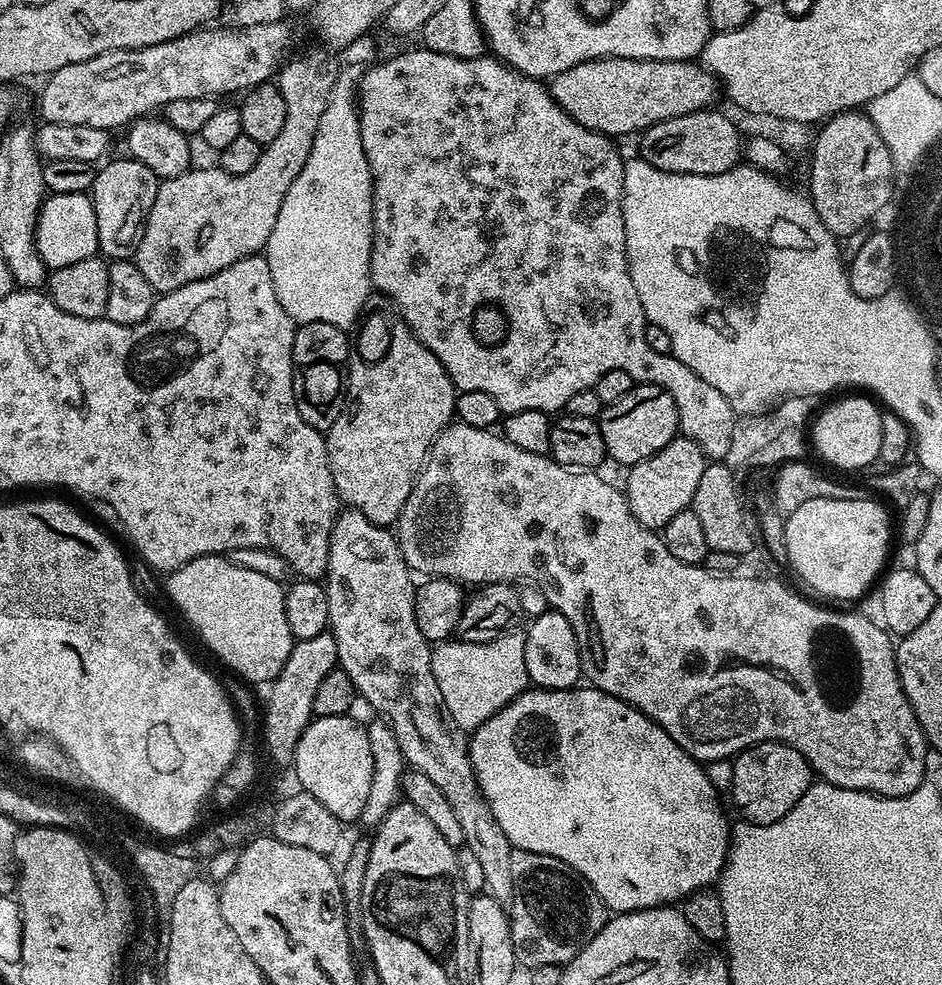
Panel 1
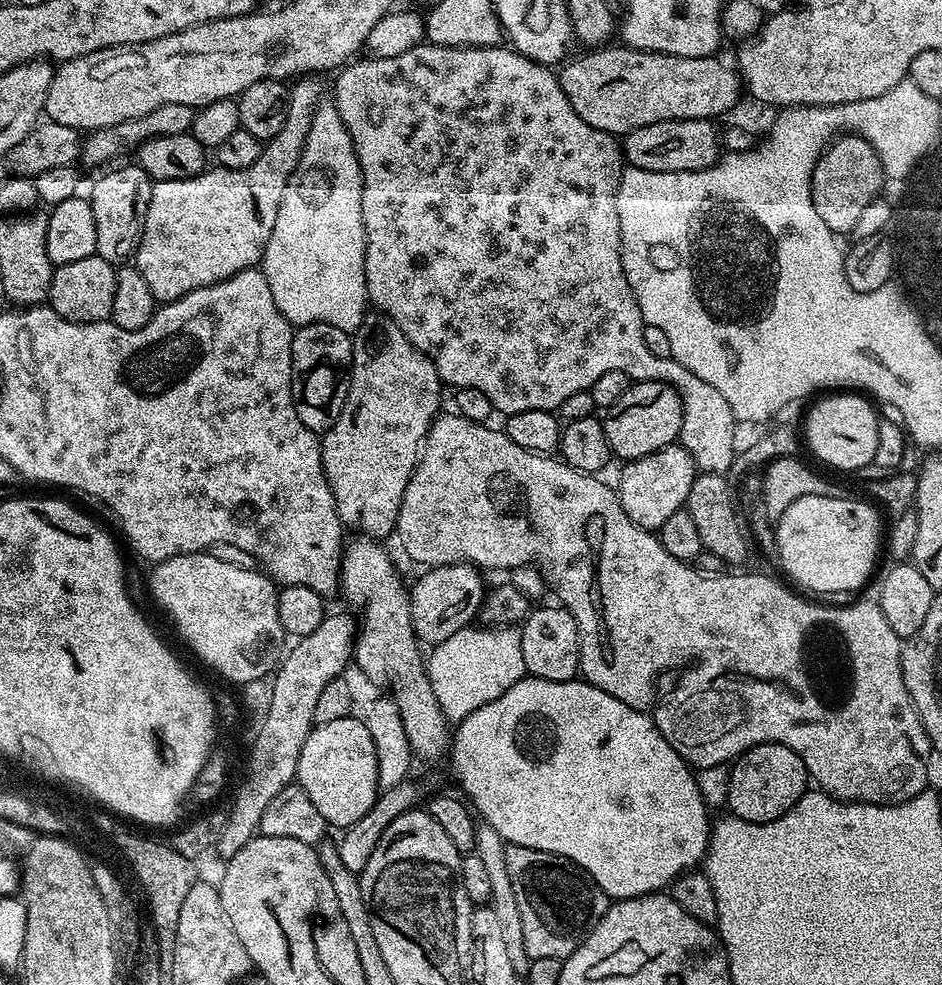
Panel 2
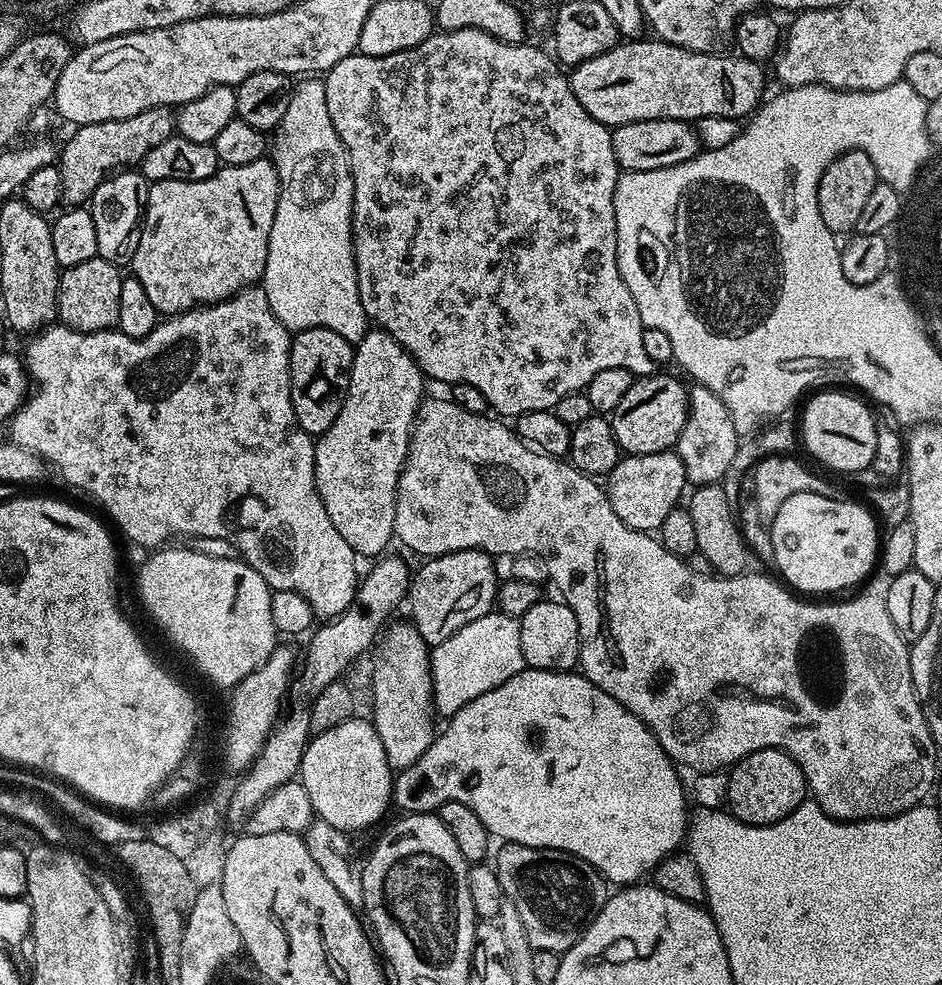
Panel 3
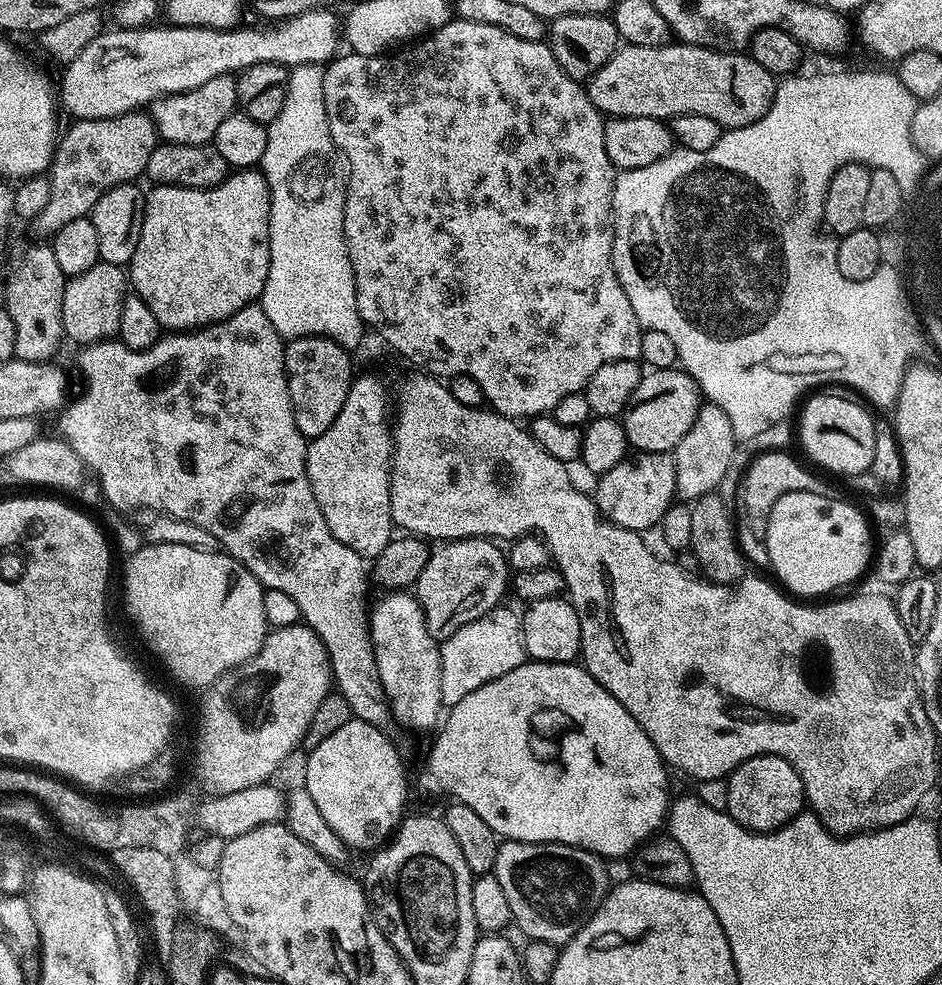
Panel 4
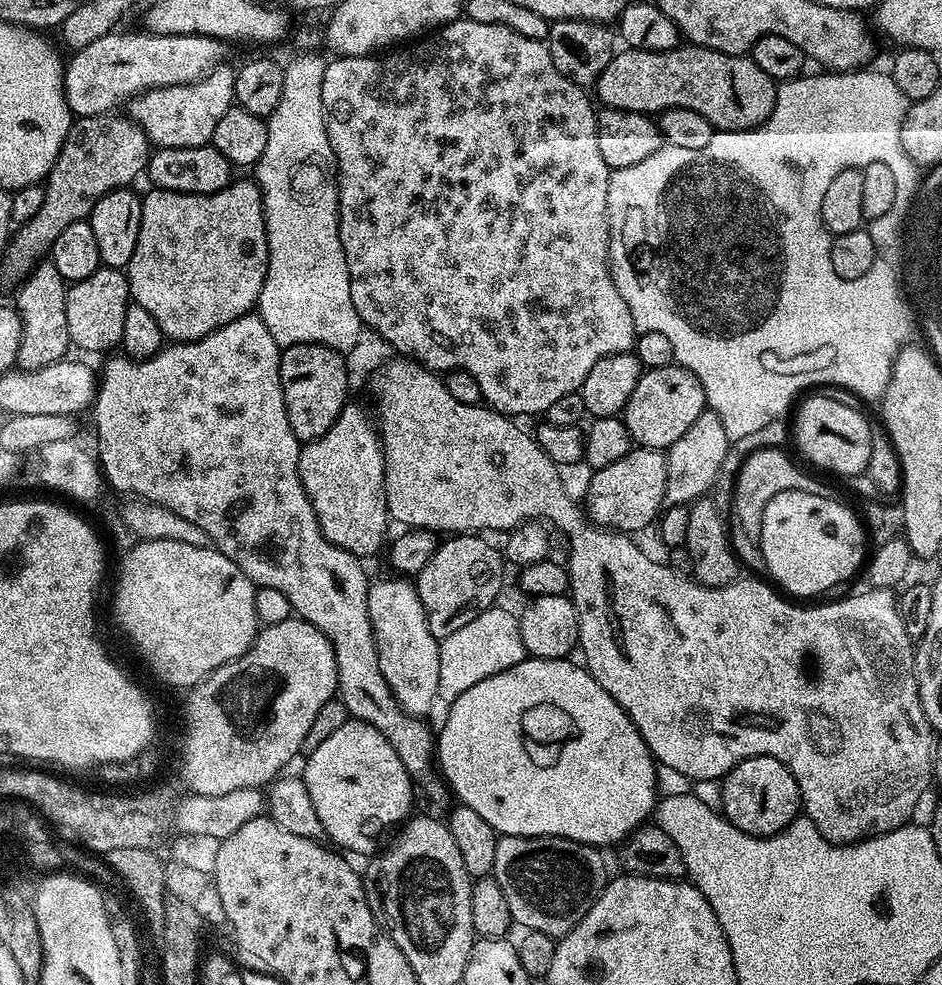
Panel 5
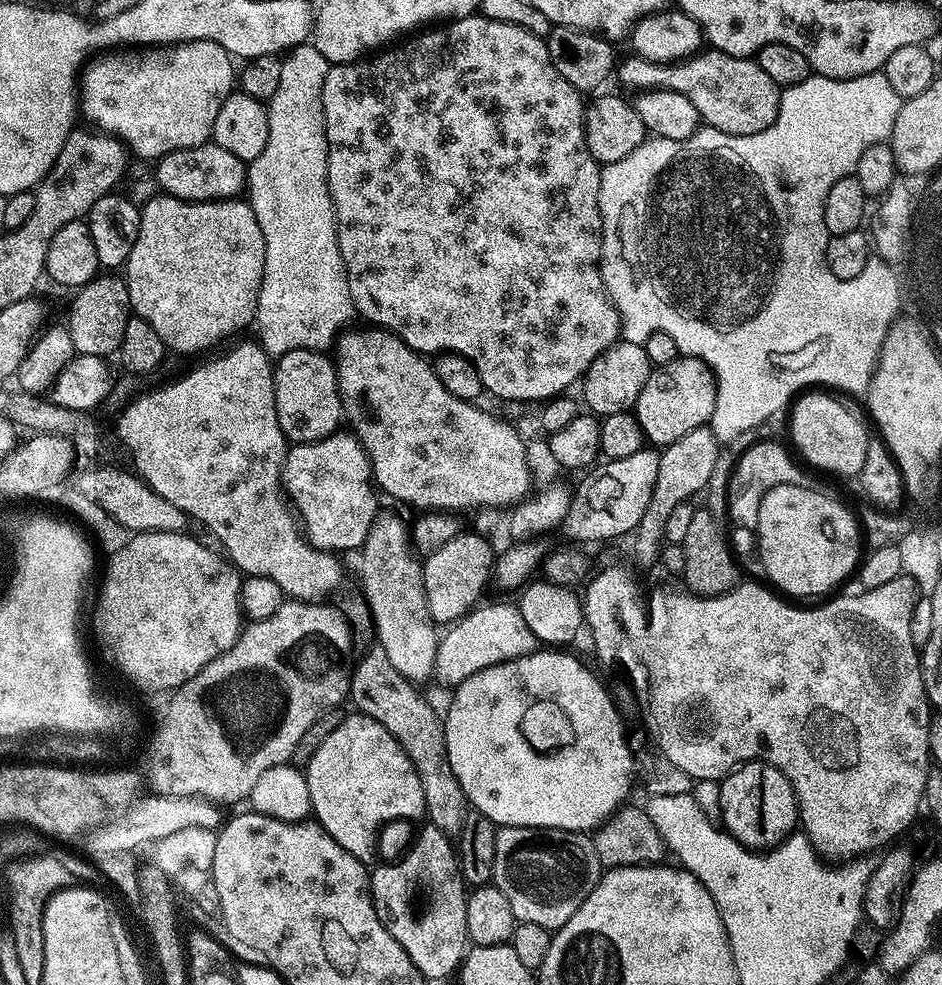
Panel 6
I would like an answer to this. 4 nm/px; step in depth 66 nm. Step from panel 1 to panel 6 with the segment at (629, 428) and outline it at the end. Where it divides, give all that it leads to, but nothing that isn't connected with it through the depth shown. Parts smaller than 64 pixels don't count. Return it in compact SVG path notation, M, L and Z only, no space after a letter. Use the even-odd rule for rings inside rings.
M680 356L666 366L653 367L634 409L645 441L652 446L667 446L682 438L682 434L705 427L714 414L717 381L712 371L693 356Z

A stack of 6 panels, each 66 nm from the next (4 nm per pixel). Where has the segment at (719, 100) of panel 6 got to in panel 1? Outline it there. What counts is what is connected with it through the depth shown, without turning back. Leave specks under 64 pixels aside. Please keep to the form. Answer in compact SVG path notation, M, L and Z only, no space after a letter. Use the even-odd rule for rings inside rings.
M602 58L587 60L578 66L570 66L570 70L562 70L562 74L551 77L550 91L554 102L558 102L565 114L574 118L574 122L604 136L619 138L628 136L631 132L643 133L645 128L657 124L660 120L711 109L715 105L712 103L716 100L716 92L718 96L718 81L707 68L690 60Z

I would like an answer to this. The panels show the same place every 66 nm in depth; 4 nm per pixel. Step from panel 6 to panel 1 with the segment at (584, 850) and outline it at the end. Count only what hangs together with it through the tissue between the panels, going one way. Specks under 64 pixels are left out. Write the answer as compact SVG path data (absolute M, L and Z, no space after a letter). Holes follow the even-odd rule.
M515 849L510 858L510 878L514 878L510 905L512 941L517 965L525 964L525 969L568 964L610 919L600 895L558 858Z

